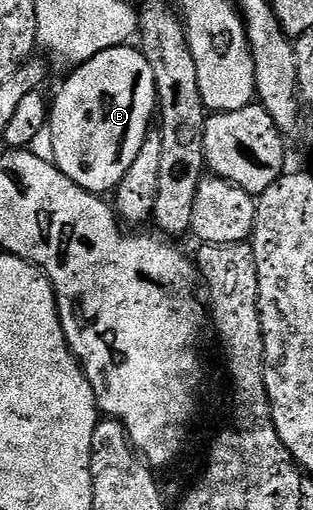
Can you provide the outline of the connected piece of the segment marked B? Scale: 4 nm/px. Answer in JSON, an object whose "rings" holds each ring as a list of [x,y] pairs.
{"rings":[[[129,44],[118,45],[113,49],[96,54],[90,61],[79,64],[74,74],[62,85],[58,98],[53,99],[49,110],[48,128],[56,147],[56,164],[65,177],[72,179],[89,193],[106,195],[106,192],[117,190],[128,167],[136,163],[144,139],[152,132],[150,120],[155,120],[158,109],[158,92],[152,67],[143,55],[141,48],[130,49]]]}

